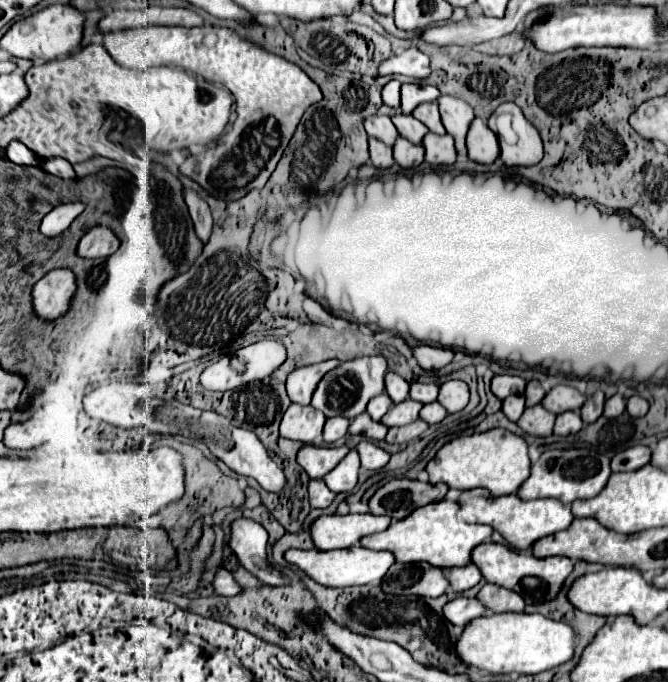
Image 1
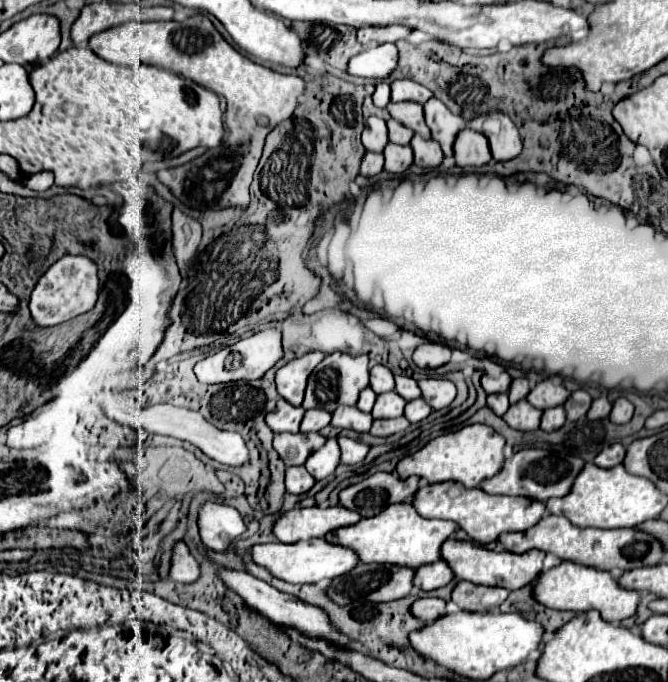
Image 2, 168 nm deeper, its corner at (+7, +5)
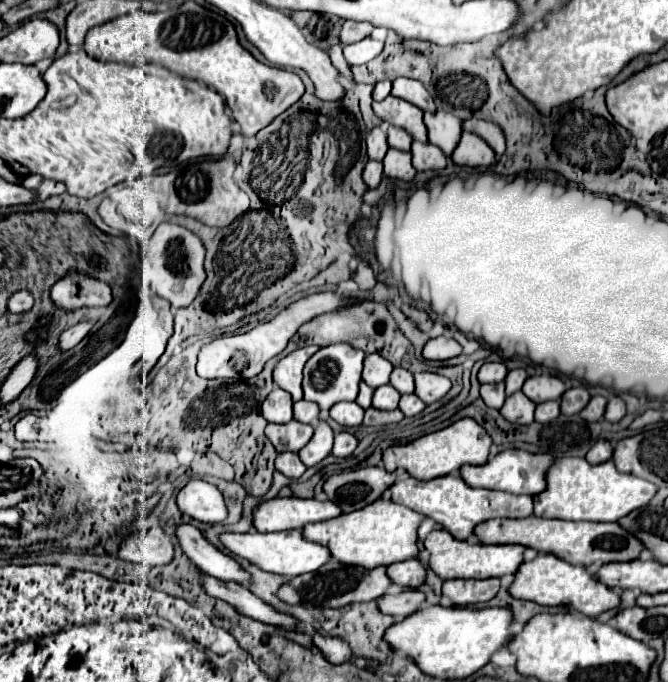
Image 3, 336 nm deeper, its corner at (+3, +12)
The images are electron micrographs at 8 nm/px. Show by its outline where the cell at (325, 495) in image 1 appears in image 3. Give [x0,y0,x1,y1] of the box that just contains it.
[276,452,306,480]

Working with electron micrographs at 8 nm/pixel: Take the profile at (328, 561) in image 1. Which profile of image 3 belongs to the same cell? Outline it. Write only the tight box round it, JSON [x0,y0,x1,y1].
[220,530,332,578]

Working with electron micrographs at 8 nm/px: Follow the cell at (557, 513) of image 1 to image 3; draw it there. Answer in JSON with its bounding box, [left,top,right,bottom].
[392,474,534,540]

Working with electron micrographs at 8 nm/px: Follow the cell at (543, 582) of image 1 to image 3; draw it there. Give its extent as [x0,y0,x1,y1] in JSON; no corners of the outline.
[424,530,524,578]

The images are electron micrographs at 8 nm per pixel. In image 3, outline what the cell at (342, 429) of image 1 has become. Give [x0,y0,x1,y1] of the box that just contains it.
[294,400,320,424]

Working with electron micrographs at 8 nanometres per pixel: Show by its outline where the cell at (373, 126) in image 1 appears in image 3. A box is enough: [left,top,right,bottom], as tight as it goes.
[366,126,388,160]

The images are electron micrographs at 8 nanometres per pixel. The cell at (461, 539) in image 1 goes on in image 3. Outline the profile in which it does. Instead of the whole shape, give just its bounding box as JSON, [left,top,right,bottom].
[304,500,426,566]

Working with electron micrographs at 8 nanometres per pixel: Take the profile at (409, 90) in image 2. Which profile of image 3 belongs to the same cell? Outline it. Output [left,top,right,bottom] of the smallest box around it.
[392,78,434,112]

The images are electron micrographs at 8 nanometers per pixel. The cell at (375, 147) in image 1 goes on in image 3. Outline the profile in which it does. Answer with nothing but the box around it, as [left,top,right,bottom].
[364,160,382,188]

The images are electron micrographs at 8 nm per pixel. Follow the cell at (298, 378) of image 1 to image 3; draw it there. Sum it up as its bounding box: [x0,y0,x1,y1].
[274,346,320,400]

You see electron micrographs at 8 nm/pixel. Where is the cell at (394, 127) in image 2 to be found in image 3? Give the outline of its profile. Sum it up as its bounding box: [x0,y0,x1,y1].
[388,126,412,150]

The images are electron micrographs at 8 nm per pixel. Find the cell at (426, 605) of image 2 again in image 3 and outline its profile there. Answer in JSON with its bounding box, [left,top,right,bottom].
[378,590,424,622]

